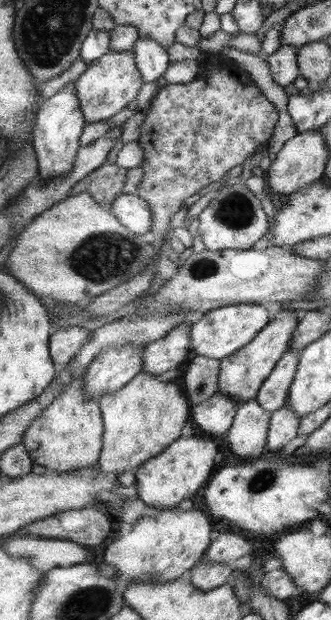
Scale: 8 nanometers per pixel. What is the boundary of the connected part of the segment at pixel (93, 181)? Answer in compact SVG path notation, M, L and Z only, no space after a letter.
M106 162L75 183L67 195L89 193L100 206L109 210L113 202L123 195L123 184L125 184L127 174L128 169Z

